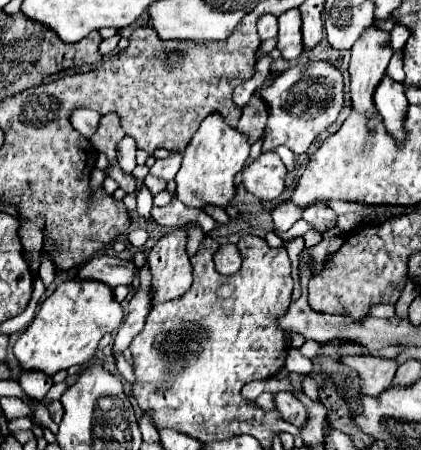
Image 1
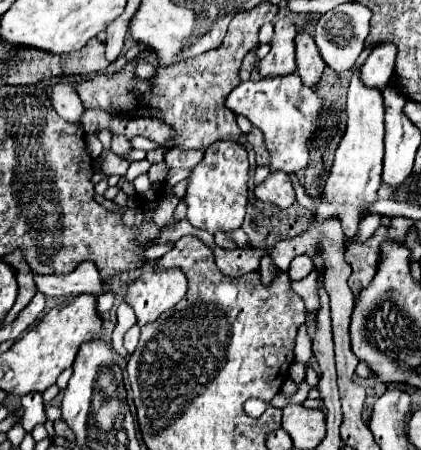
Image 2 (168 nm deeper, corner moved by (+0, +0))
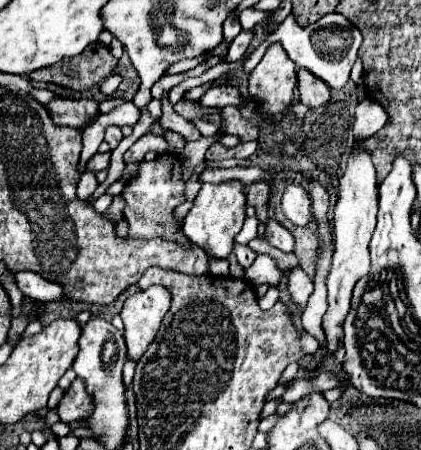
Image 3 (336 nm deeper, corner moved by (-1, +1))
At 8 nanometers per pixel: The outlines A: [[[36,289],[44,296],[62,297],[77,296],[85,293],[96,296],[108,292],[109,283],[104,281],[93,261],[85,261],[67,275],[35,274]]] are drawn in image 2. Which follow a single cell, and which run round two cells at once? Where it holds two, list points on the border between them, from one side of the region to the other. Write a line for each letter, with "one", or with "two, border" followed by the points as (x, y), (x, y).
A: one

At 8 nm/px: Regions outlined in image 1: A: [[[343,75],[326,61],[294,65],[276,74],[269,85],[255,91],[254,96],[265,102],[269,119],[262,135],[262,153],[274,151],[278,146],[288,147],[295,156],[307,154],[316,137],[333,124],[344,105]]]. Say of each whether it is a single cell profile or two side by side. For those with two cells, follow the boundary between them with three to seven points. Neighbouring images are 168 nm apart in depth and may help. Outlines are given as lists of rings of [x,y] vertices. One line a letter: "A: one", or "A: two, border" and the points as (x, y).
A: one

